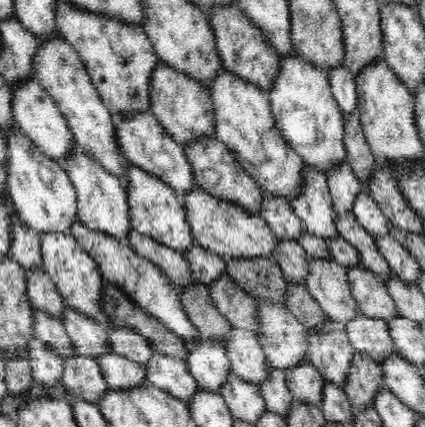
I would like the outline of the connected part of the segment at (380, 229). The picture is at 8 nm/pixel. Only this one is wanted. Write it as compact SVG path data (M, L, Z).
M360 192L356 198L356 204L352 208L352 213L356 215L356 219L360 225L372 236L391 237L389 230L389 220L382 209L378 207L378 203L374 197L365 192Z

